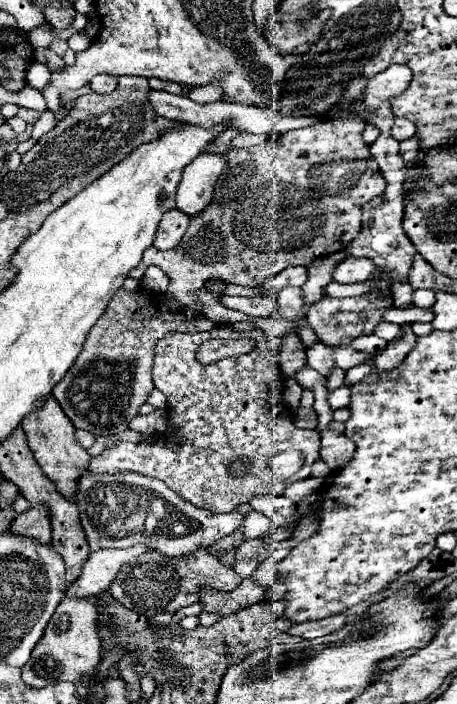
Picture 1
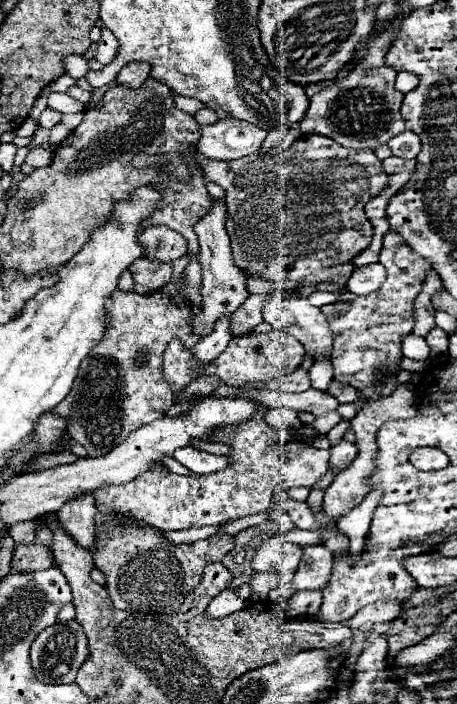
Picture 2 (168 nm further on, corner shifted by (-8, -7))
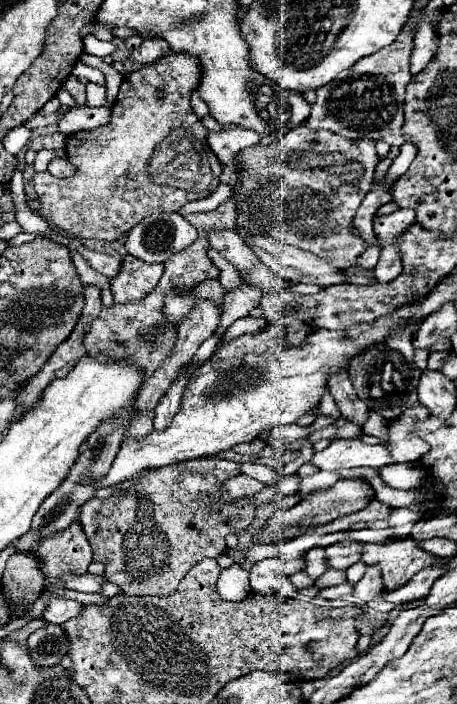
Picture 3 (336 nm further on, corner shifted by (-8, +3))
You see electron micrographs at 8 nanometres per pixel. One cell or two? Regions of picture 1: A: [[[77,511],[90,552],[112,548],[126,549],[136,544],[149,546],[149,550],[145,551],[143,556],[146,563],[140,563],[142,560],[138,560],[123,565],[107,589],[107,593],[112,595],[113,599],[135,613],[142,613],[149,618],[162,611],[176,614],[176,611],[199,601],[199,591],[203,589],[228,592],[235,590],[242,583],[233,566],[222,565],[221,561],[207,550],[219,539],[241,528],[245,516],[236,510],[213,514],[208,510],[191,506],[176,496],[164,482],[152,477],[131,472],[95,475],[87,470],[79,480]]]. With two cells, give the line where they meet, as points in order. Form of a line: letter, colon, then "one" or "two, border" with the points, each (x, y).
A: two, border (206, 548), (198, 546), (190, 553), (184, 555), (167, 555), (159, 550), (149, 550)

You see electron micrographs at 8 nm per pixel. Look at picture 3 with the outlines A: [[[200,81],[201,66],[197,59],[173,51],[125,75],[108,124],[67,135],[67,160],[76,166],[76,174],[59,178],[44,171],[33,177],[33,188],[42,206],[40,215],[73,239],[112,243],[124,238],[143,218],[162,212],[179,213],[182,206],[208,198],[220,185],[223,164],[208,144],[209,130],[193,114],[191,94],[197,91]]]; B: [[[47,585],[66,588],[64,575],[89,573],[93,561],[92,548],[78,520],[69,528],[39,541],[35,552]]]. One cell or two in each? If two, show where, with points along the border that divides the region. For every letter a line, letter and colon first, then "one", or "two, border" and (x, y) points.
A: one
B: one

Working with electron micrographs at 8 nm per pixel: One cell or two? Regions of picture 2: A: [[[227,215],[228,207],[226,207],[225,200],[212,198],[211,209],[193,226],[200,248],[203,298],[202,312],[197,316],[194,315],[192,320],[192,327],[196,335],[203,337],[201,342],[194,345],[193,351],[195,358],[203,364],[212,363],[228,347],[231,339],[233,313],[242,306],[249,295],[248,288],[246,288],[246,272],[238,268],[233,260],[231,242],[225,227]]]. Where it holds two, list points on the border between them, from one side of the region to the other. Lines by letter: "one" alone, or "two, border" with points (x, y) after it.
A: two, border (232, 314), (224, 313), (219, 316), (211, 326), (211, 331), (203, 337)

